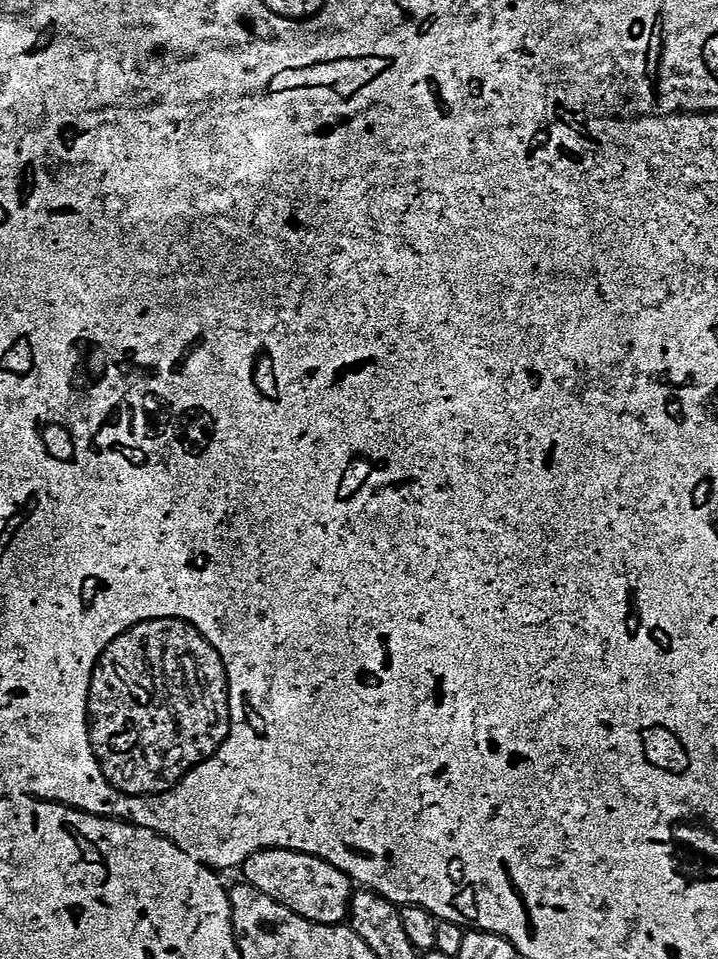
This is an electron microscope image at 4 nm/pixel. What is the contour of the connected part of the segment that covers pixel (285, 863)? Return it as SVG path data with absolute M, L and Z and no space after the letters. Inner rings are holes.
M269 848L248 859L242 866L243 872L243 879L247 883L262 890L262 894L266 894L273 902L288 909L295 916L312 920L316 924L333 926L343 925L349 919L348 912L340 901L340 891L345 884L342 874L317 856L307 856L285 848Z

